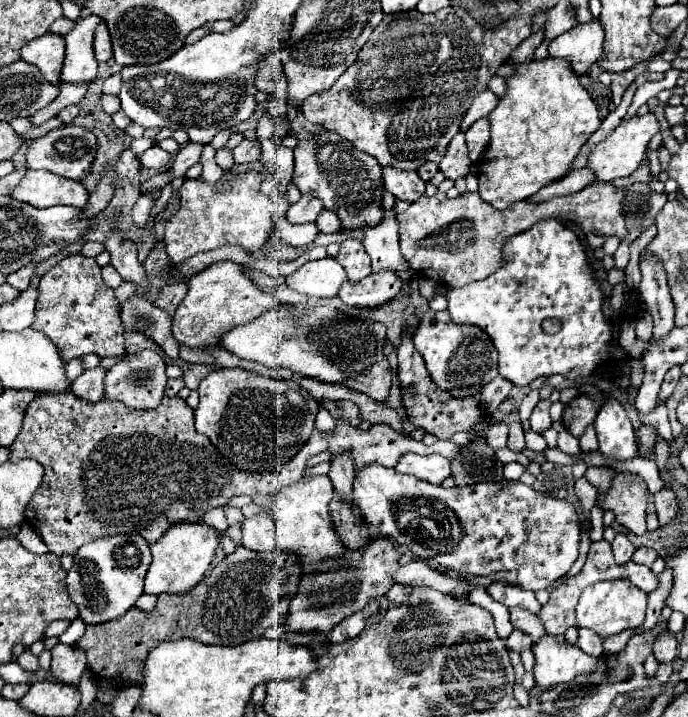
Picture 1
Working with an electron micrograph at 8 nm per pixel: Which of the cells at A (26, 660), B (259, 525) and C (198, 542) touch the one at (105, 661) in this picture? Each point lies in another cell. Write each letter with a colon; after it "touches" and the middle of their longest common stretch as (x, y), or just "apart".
A: apart
B: touches (257, 551)
C: touches (184, 593)

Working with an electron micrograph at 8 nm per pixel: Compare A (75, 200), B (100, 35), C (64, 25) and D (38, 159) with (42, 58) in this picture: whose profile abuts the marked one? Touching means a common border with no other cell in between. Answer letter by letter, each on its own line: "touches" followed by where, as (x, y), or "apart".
A: apart
B: apart
C: touches (56, 34)
D: apart

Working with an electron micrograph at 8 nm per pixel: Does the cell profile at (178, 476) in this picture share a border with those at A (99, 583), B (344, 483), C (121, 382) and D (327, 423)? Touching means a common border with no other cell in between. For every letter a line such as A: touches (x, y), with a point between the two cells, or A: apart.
A: touches (114, 535)
B: touches (350, 456)
C: touches (132, 407)
D: touches (327, 432)

